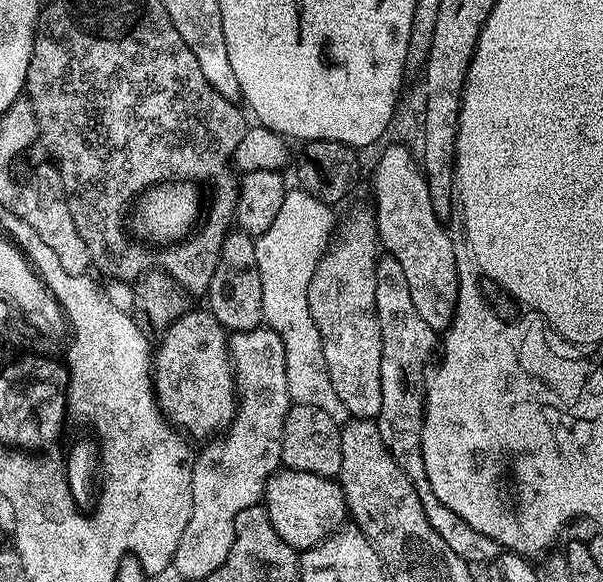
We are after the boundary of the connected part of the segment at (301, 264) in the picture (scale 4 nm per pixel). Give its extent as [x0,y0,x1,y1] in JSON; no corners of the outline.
[254,188,351,424]

